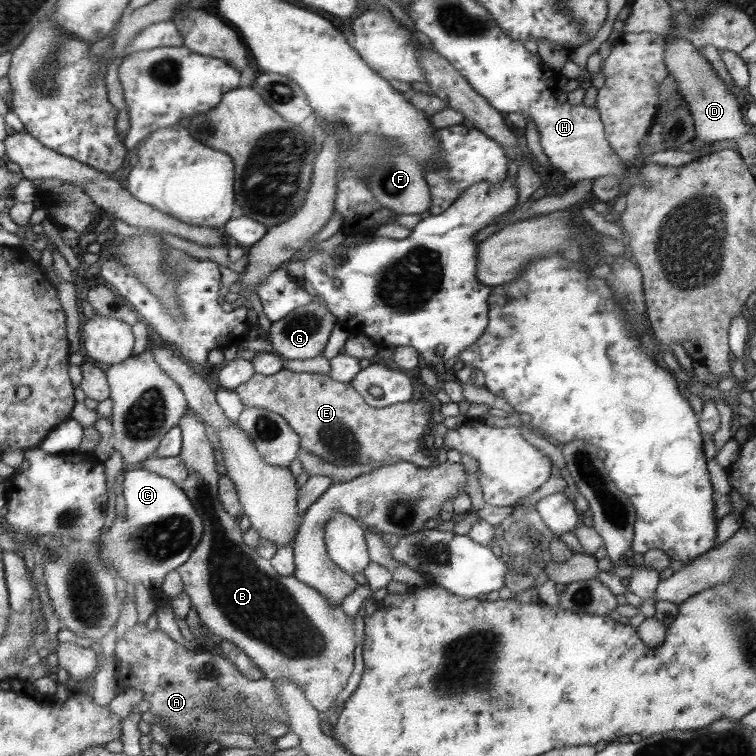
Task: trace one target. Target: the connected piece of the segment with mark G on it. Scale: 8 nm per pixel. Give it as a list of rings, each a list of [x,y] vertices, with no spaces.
[[[313,293],[312,297],[313,302],[309,305],[295,308],[292,313],[271,324],[269,342],[280,357],[308,360],[322,355],[332,329],[337,324],[337,317],[329,311],[317,294]]]

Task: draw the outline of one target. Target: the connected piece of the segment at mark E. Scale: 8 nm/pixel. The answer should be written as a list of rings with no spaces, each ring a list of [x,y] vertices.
[[[280,369],[273,375],[254,373],[248,382],[240,384],[235,391],[245,408],[255,406],[279,414],[300,437],[301,448],[336,466],[373,464],[383,467],[406,461],[421,467],[420,438],[430,422],[430,415],[436,408],[434,402],[426,398],[426,393],[421,399],[415,401],[374,408],[357,389],[348,383],[333,380],[329,375],[322,373],[299,373],[286,369]]]

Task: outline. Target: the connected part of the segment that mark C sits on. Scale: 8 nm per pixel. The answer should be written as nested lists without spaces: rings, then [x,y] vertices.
[[[142,469],[126,471],[124,475],[123,496],[127,504],[126,518],[120,520],[115,515],[114,524],[104,532],[102,540],[102,556],[108,564],[108,568],[118,572],[125,582],[132,584],[134,588],[138,584],[143,584],[147,590],[162,588],[166,573],[172,569],[182,566],[201,543],[202,535],[205,534],[204,518],[197,512],[193,501],[189,495],[180,490],[169,477],[160,476],[158,473]]]

